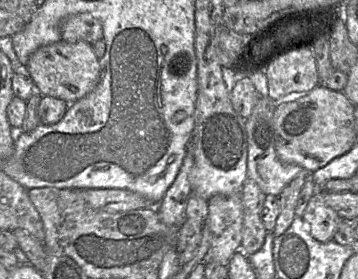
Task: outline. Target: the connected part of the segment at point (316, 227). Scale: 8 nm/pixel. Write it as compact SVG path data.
M316 190L309 199L302 216L310 235L323 243L333 240L334 233L342 219L324 202L324 192Z

